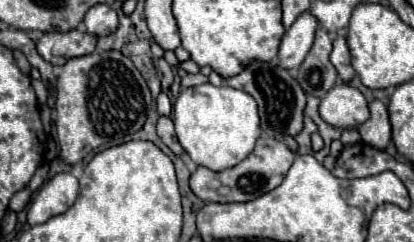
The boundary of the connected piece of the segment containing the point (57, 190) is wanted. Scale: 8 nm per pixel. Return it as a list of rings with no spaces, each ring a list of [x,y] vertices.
[[[58,173],[46,181],[28,209],[28,223],[40,225],[54,215],[66,213],[78,197],[78,179],[70,173]]]

